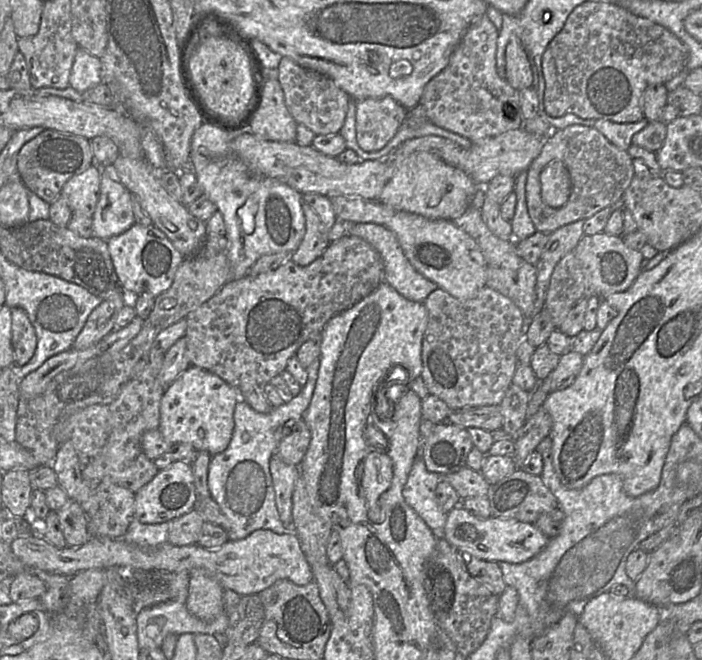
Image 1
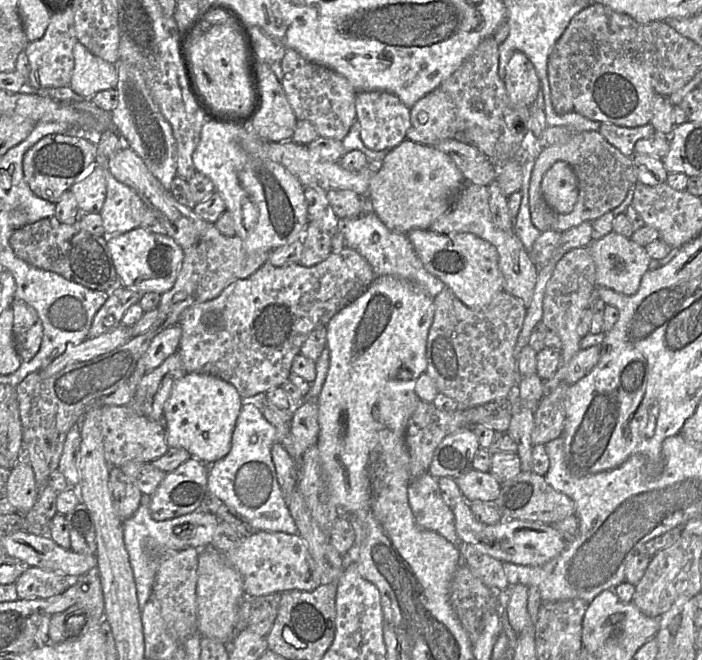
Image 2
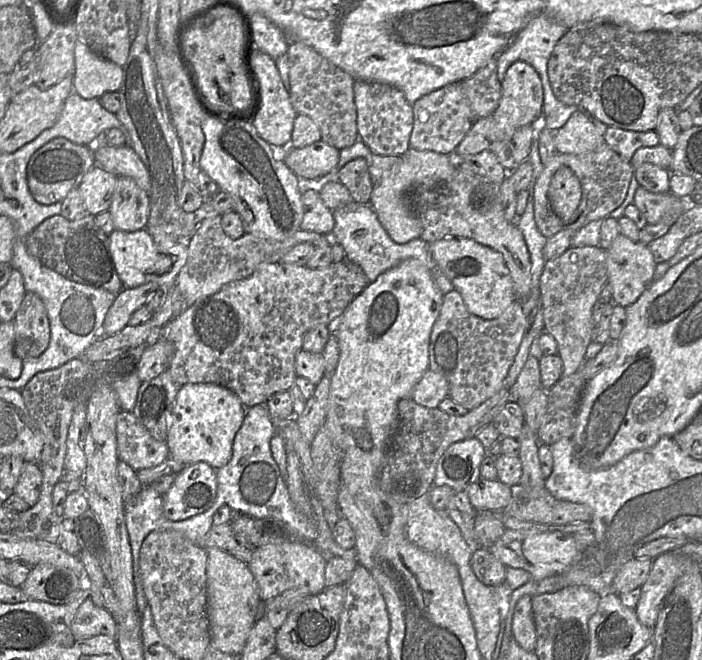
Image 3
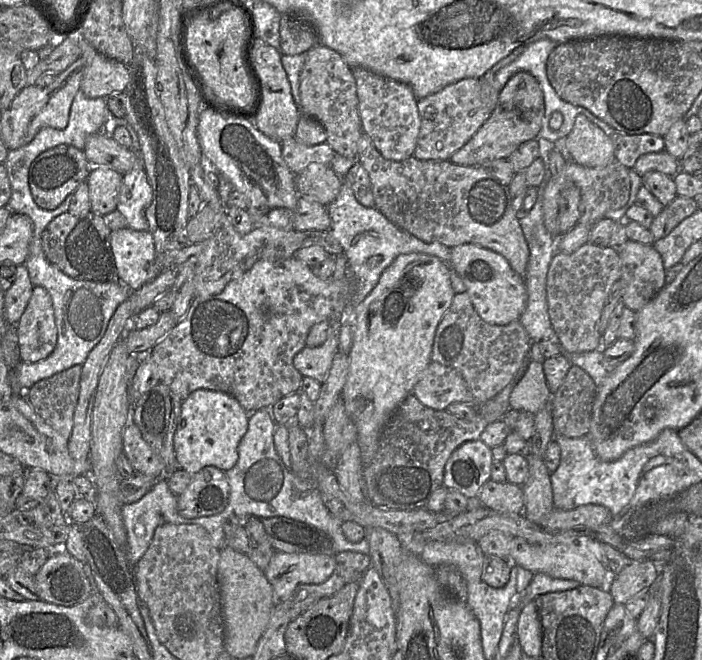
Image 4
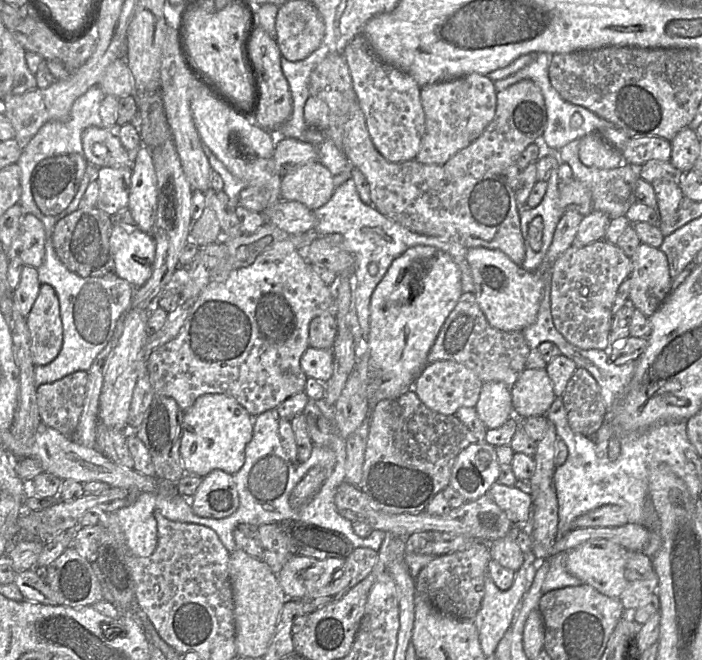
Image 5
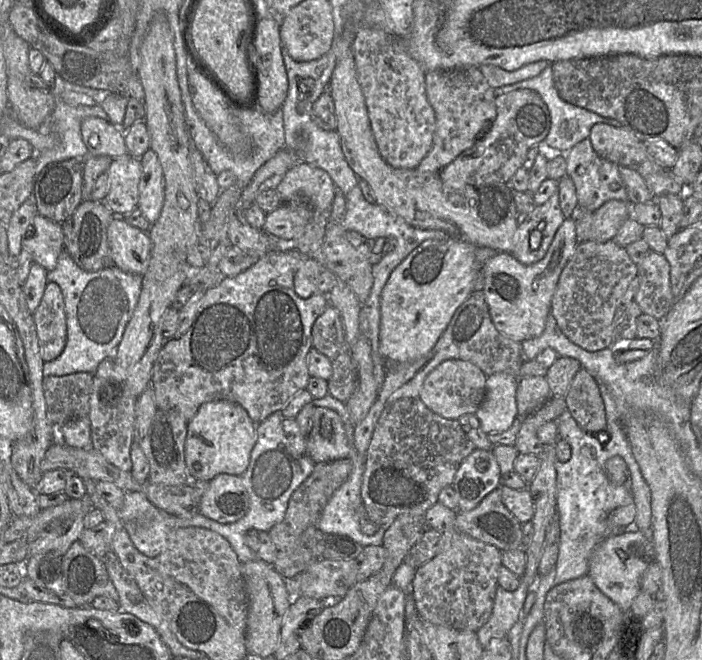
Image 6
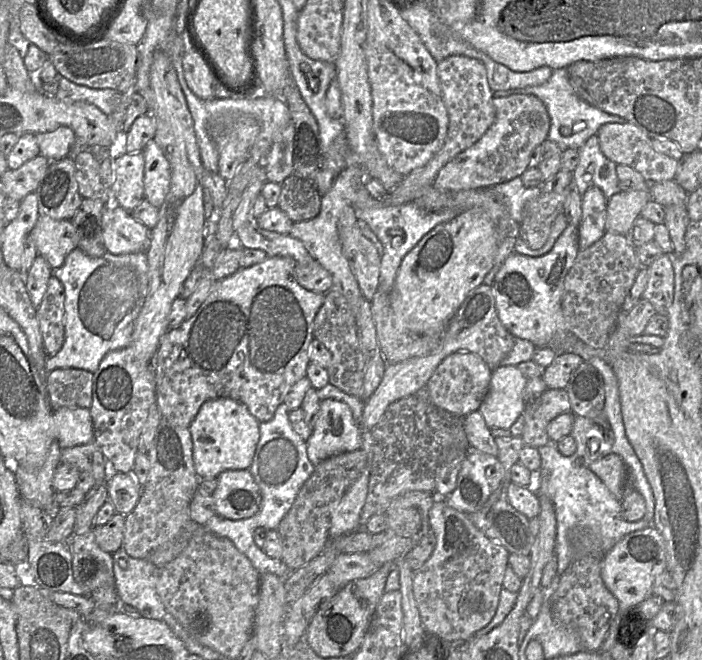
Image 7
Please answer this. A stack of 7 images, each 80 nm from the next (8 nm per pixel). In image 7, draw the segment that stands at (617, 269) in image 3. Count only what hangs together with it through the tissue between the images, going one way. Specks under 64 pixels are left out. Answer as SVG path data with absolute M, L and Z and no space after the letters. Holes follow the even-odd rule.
M664 254L647 268L648 283L641 299L648 300L657 314L665 315L673 302L674 269L672 257Z

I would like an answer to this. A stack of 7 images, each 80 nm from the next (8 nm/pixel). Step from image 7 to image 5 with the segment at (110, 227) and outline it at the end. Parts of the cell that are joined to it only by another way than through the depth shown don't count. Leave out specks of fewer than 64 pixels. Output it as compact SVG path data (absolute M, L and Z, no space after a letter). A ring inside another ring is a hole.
M113 224L110 248L114 255L115 274L135 289L152 276L156 248L150 232Z

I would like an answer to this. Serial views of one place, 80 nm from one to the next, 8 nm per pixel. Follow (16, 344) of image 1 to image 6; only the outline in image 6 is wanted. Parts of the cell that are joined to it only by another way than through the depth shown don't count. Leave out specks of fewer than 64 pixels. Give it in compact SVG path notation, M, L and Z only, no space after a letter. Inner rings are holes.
M47 282L33 319L44 362L56 359L64 350L67 340L67 323L64 298L59 285Z

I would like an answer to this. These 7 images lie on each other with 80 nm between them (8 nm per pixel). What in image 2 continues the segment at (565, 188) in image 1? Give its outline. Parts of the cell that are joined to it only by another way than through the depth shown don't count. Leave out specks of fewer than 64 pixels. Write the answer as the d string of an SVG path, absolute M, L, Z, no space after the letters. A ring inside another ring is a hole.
M563 161L555 162L542 178L541 192L552 210L569 214L579 195L577 178L571 166Z

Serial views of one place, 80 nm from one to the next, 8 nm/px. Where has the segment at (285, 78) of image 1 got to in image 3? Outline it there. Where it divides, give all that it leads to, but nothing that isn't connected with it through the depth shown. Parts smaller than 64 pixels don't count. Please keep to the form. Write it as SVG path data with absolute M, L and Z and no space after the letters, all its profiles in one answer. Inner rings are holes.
M303 42L290 43L290 100L298 114L310 117L319 127L321 140L339 151L352 146L358 137L354 78Z

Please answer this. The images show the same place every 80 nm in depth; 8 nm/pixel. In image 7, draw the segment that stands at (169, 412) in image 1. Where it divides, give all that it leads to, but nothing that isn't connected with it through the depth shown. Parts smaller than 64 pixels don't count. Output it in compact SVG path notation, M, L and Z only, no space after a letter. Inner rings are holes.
M217 399L204 403L189 426L193 442L193 462L198 477L201 480L217 480L221 473L228 470L249 471L260 439L259 424L247 407L237 401Z

